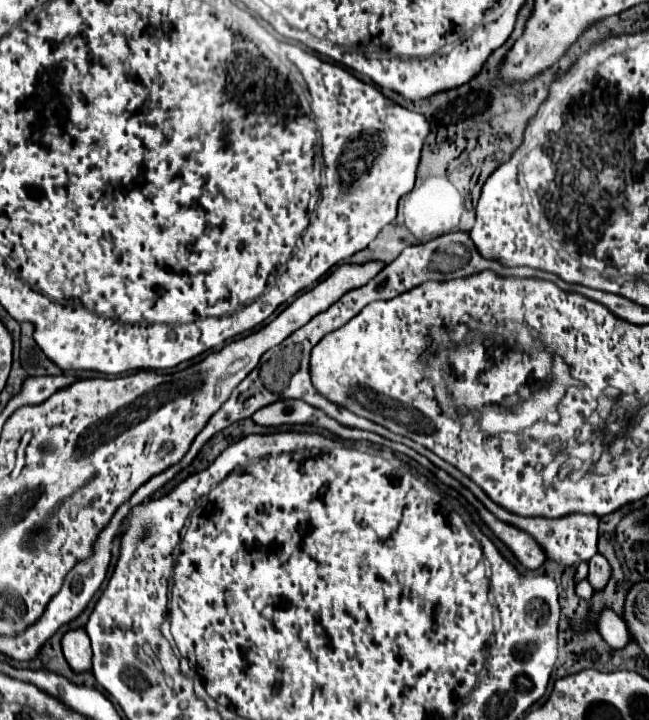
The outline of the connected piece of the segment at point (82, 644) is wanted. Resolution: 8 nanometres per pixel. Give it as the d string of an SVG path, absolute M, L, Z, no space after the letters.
M84 629L68 631L62 639L62 649L64 649L64 657L74 673L90 671L92 651L90 651L90 639Z

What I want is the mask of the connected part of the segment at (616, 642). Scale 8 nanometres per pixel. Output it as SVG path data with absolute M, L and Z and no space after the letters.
M602 609L602 613L598 615L598 633L612 649L620 649L630 641L626 623L612 609Z

